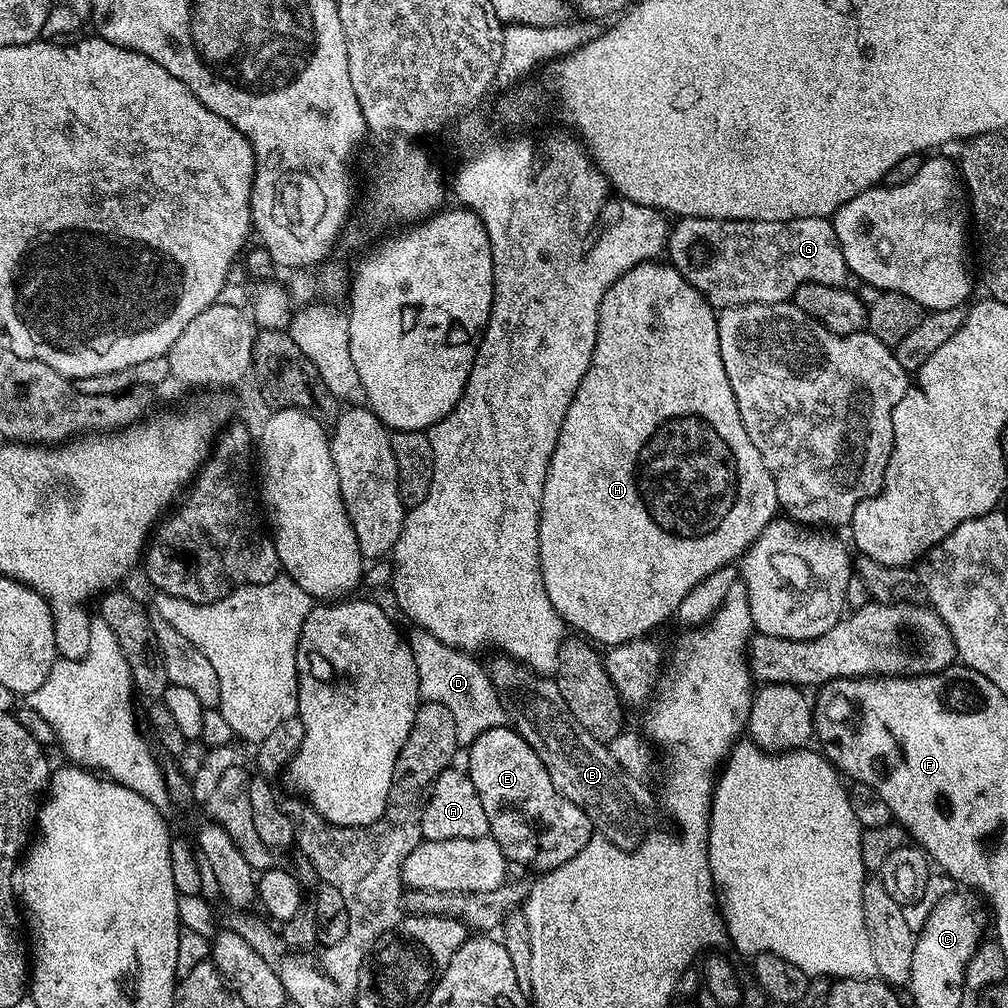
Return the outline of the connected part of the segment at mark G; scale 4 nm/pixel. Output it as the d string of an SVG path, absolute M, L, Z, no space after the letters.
M685 216L675 223L668 234L667 259L717 310L743 304L782 304L795 297L798 286L843 285L850 276L828 218L758 222Z

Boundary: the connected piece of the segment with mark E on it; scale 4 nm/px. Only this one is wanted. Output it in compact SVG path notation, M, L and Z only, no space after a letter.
M503 726L486 730L467 749L466 754L466 771L474 782L474 790L478 790L482 810L486 810L488 831L513 865L525 864L528 868L537 868L537 873L543 874L552 868L569 864L574 854L578 854L578 850L582 850L586 842L590 842L594 834L590 818L581 808L574 806L570 798L558 794L554 782L550 782L546 766L542 766L542 758L534 754L534 750L517 734L515 728Z

